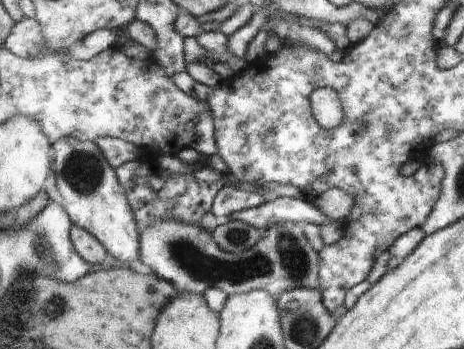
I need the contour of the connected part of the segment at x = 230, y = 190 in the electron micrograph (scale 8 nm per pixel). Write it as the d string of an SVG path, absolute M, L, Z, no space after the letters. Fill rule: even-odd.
M224 185L214 198L212 212L221 220L232 213L257 208L264 202L264 198L258 192L242 190L236 185Z

